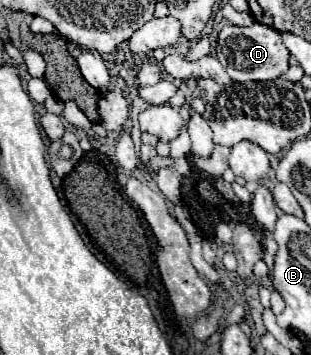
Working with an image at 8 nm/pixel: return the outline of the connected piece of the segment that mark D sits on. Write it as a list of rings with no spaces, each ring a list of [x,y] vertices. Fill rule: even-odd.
[[[227,24],[217,36],[215,58],[229,72],[235,82],[265,82],[275,80],[289,68],[289,50],[283,46],[281,36],[275,28],[253,24],[253,26],[233,26]]]

